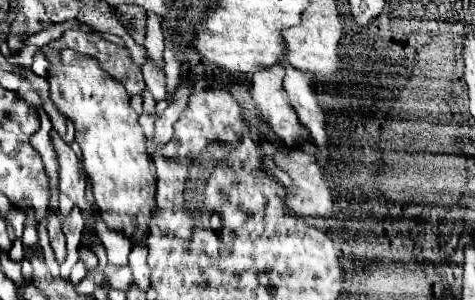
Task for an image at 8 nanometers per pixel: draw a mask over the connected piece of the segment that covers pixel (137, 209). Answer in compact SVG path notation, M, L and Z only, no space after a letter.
M72 50L62 52L62 64L48 68L48 82L50 82L50 96L56 96L56 108L62 110L66 118L70 118L76 126L76 142L82 148L84 158L84 172L92 180L92 192L98 210L102 210L102 218L110 230L124 230L128 226L134 228L146 228L144 218L140 214L148 214L148 210L156 204L156 180L152 176L152 162L146 156L146 136L142 132L138 122L138 114L130 106L130 96L122 88L120 82L116 82L106 70L100 68L100 64L94 58L76 54Z

